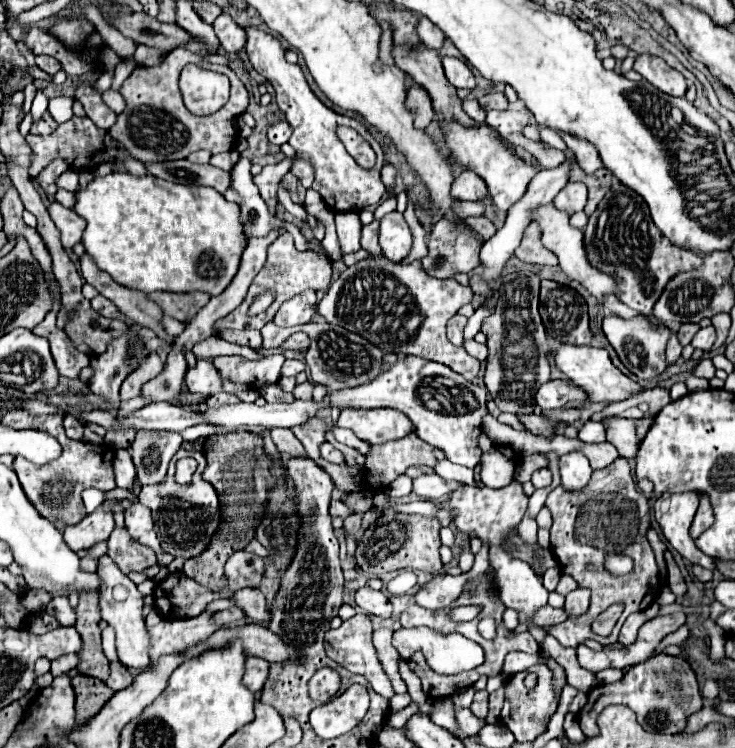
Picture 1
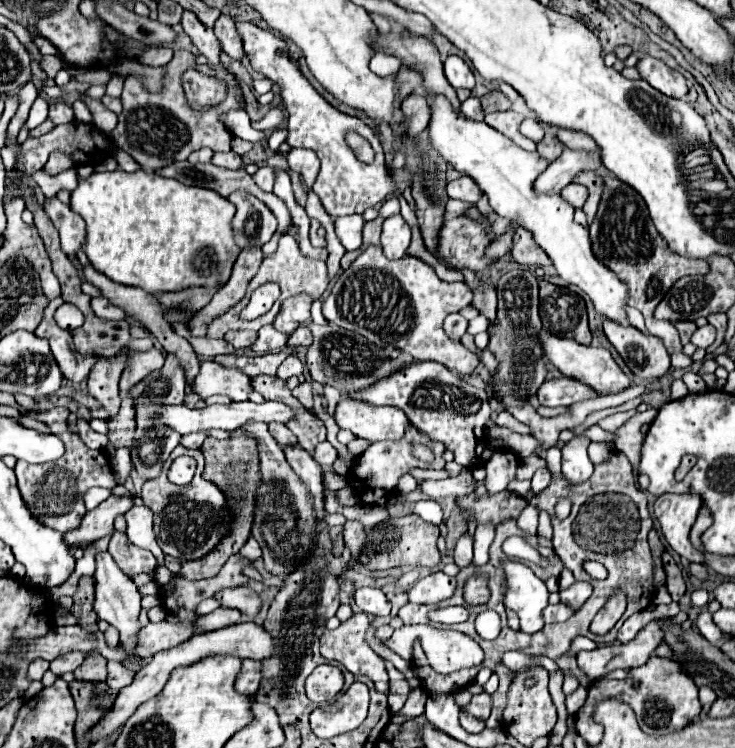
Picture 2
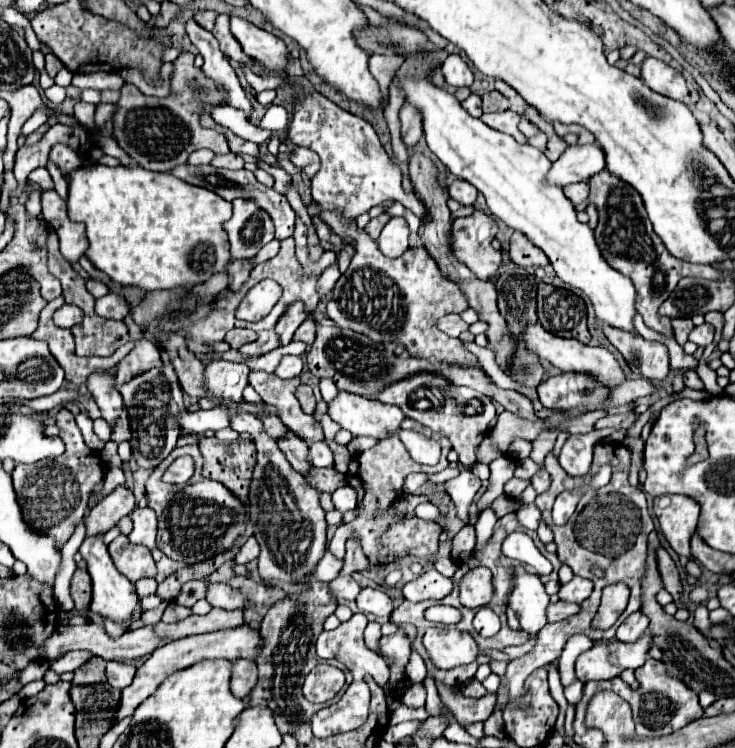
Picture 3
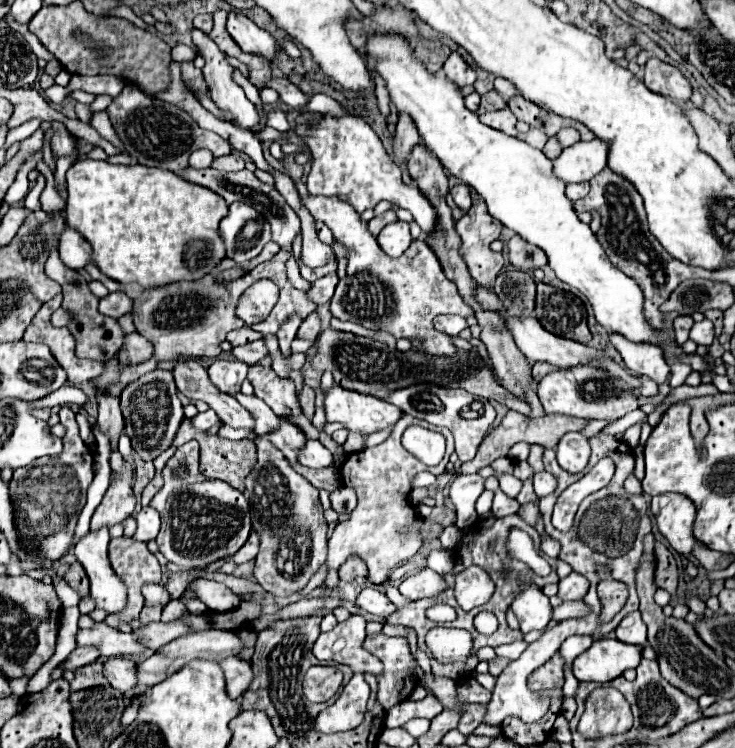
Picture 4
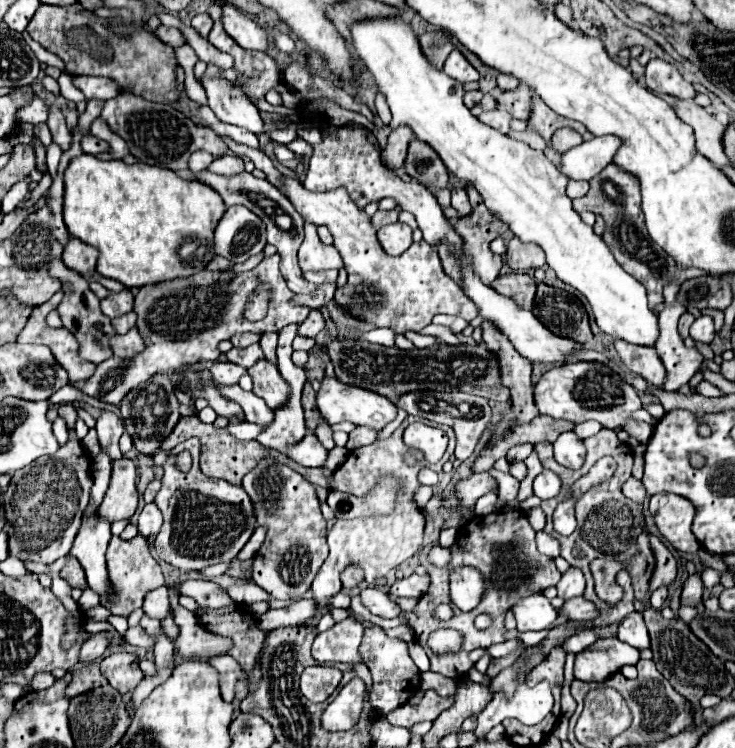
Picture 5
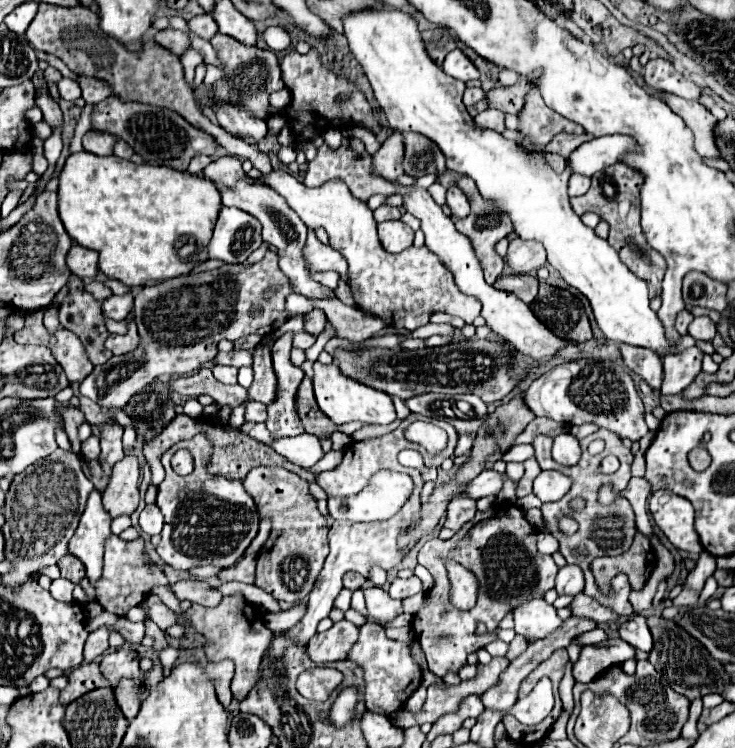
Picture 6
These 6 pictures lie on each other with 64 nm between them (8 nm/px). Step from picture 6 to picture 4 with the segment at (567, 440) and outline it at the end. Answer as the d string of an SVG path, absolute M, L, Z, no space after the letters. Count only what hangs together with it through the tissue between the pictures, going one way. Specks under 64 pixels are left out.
M570 432L564 434L558 442L556 448L556 456L560 466L570 472L570 474L578 474L586 468L588 460L590 460L590 444L588 438L582 436L580 432Z

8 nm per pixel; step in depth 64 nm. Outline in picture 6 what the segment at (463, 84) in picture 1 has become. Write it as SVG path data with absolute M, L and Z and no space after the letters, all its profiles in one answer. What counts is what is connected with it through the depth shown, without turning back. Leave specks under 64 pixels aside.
M458 48L452 50L452 52L446 56L442 68L444 68L446 74L450 74L452 78L458 78L458 80L462 80L462 82L470 82L470 80L478 80L478 78L480 78L476 66L474 66L474 64L462 54L462 50L458 50Z

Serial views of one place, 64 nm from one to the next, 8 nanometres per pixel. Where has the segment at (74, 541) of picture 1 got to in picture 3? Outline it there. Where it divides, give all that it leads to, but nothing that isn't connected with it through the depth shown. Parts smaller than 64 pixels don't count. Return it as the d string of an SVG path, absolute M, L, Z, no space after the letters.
M118 486L98 506L94 506L86 518L86 536L98 536L116 526L122 516L128 516L136 506L134 494L124 486Z

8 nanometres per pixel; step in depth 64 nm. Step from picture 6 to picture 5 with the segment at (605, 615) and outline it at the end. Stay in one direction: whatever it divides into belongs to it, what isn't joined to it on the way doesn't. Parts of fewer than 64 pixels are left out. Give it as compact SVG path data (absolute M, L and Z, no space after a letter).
M572 598L566 600L564 606L560 608L560 614L564 614L568 620L590 620L598 616L598 610L592 602L588 602L586 598Z

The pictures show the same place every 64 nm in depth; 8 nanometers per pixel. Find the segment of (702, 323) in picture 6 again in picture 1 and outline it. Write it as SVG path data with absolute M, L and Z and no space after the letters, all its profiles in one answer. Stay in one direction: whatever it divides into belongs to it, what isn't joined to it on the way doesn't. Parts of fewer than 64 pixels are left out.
M712 326L700 328L700 332L692 338L692 346L700 348L700 350L710 350L712 344L714 344L714 340L716 340L716 332L714 332Z

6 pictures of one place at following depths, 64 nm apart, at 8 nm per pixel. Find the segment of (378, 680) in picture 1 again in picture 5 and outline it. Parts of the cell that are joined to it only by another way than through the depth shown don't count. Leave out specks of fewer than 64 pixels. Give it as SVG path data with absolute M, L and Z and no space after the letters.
M346 618L338 622L334 628L320 632L316 636L312 644L312 656L318 662L342 662L342 664L362 662L362 656L358 652L362 634L364 626L354 618Z

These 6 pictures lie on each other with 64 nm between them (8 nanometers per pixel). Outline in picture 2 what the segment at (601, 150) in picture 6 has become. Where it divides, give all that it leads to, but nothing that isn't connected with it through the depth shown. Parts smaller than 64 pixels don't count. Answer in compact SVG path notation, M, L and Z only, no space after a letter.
M564 148L562 156L552 162L534 182L534 190L538 190L538 194L556 194L560 192L566 184L572 182L576 172L584 172L584 170L598 170L600 164L600 156L594 154L584 154L584 152L576 152L570 148Z

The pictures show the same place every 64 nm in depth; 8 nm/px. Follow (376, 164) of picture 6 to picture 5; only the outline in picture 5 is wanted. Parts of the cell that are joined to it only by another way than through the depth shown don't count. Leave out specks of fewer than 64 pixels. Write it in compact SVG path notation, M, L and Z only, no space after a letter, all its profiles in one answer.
M400 126L398 130L392 130L392 134L388 136L388 144L382 150L382 158L384 158L386 166L390 166L392 170L400 170L404 166L408 146L414 138L416 136L408 126Z

